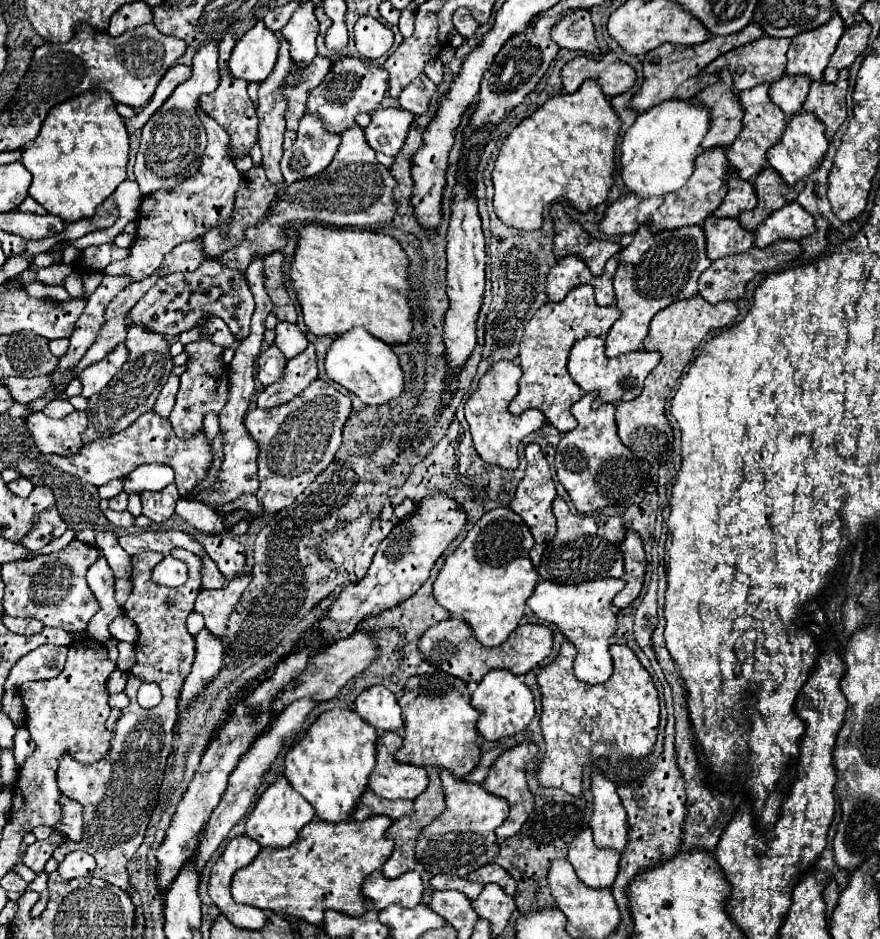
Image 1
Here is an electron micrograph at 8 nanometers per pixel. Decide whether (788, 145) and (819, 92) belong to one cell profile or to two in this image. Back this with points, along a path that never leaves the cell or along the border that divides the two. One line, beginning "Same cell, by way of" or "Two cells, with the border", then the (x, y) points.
Two cells, with the border (803, 110), (806, 113), (811, 113), (812, 115), (815, 115), (822, 123), (824, 123), (826, 137), (829, 140)

